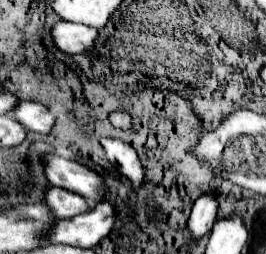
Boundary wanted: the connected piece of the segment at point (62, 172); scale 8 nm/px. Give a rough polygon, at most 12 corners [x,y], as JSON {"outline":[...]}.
{"outline":[[42,156],[52,186],[102,200],[104,182],[86,164]]}

